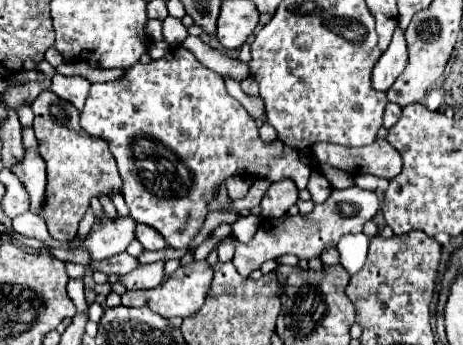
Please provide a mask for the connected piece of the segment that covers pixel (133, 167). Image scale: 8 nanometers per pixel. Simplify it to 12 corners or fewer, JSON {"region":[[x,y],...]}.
{"region":[[185,47],[93,83],[81,127],[175,249],[227,177],[311,169]]}

